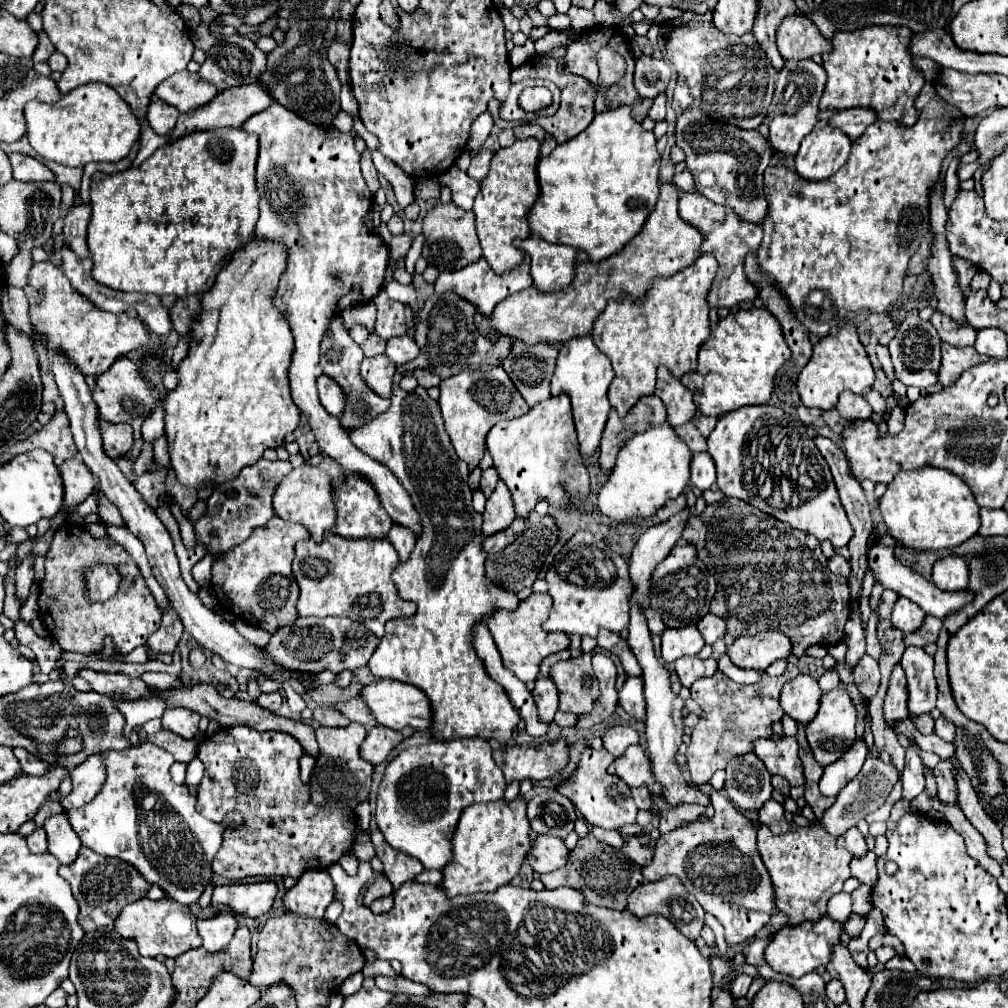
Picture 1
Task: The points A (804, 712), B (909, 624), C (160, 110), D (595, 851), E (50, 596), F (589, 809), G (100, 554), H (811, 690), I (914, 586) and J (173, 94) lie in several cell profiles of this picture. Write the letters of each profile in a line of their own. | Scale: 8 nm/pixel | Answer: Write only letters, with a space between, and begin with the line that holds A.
A H
B
C
D
E G
F
I
J

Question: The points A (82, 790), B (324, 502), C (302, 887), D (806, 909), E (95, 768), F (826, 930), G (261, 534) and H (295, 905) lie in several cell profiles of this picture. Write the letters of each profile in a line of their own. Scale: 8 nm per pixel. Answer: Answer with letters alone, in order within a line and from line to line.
A E
B
C H
D
F
G

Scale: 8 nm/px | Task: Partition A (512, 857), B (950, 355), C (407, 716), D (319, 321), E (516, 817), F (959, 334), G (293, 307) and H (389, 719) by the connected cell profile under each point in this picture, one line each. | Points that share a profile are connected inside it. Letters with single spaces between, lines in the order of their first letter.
A E
B
C H
D G
F

